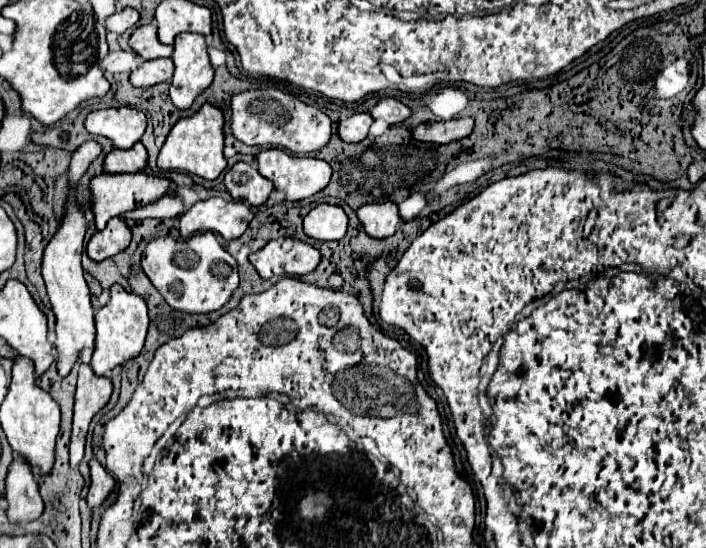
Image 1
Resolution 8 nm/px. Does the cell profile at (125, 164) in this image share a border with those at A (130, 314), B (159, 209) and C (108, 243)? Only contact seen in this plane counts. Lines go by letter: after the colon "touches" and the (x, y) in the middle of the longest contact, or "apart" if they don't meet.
A: apart
B: apart
C: apart

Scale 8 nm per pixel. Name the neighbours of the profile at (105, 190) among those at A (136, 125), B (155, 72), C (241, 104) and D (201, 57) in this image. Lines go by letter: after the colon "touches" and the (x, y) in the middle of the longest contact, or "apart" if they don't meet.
A: apart
B: apart
C: apart
D: apart

